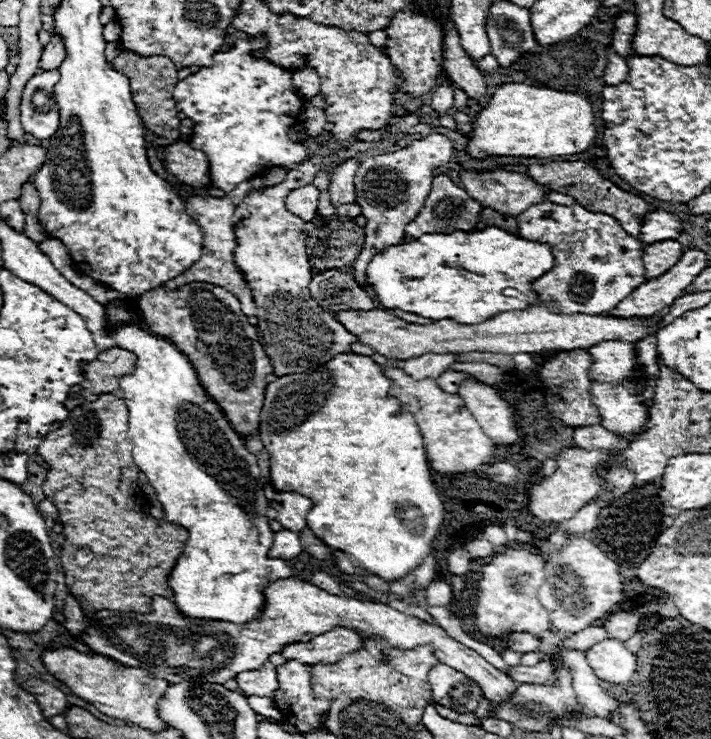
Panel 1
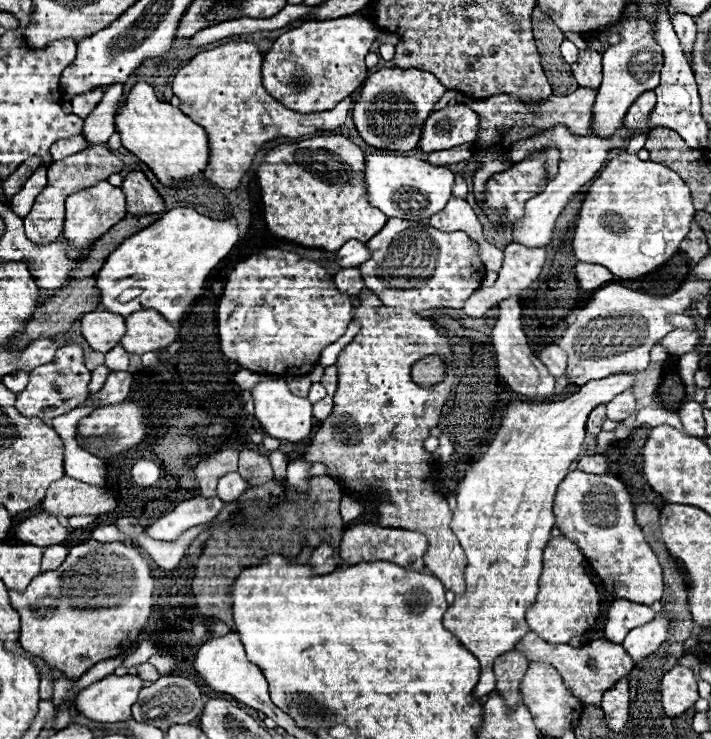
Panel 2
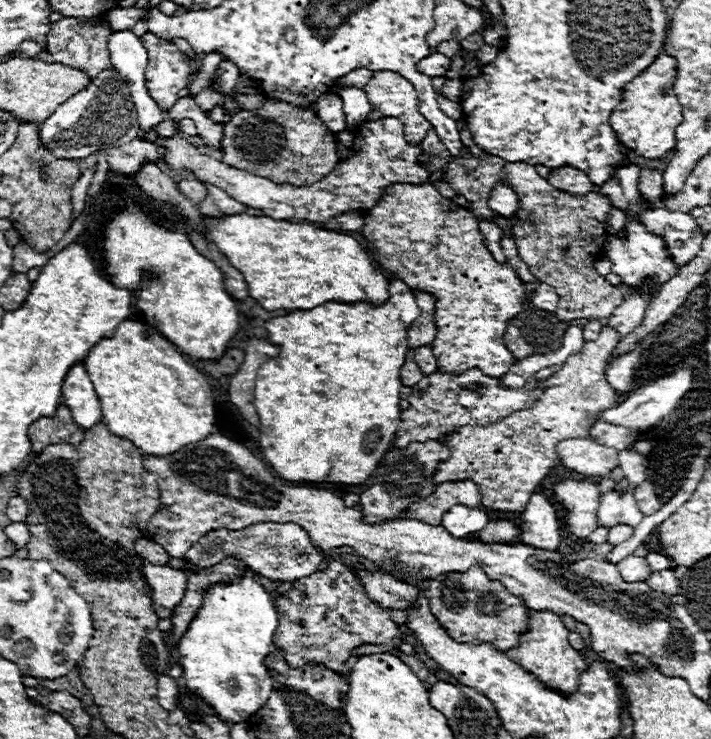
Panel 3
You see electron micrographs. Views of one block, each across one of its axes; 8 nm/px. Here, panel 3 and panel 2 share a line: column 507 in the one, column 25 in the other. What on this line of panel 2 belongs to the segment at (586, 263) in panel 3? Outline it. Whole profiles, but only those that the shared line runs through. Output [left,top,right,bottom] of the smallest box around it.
[24,144,124,244]

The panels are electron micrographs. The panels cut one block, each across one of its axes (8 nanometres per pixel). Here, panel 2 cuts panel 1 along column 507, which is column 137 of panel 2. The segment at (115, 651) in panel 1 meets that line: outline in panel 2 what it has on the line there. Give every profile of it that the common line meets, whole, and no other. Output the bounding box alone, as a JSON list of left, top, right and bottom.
[76,676,144,722]

